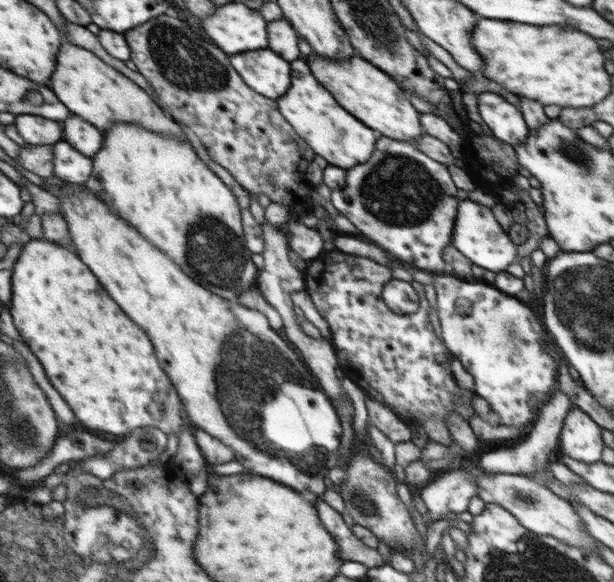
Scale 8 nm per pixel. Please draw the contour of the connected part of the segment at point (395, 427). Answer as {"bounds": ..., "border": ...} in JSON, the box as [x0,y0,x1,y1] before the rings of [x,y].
{"bounds":[366,400,412,444],"border":[[[366,400],[368,411],[368,422],[376,426],[394,444],[412,440],[410,427],[387,406],[381,406],[377,400]]]}

